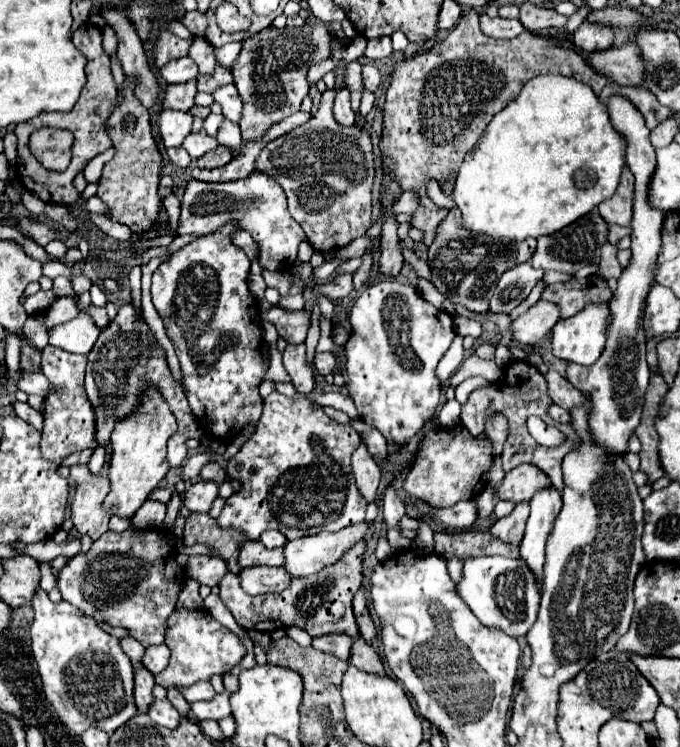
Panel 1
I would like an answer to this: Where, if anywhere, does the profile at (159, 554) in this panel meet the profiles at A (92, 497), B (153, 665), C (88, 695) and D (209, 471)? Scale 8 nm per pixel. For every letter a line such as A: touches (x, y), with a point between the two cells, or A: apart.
A: touches (101, 535)
B: touches (154, 645)
C: touches (80, 609)
D: apart

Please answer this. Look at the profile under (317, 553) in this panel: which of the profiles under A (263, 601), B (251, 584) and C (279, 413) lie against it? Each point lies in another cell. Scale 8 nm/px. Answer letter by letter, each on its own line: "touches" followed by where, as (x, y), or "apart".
A: touches (331, 565)
B: touches (287, 571)
C: touches (333, 531)

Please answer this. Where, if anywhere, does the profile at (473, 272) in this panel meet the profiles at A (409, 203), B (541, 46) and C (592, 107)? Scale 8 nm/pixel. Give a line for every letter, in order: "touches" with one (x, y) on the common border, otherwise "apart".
A: apart
B: touches (437, 229)
C: touches (489, 235)

